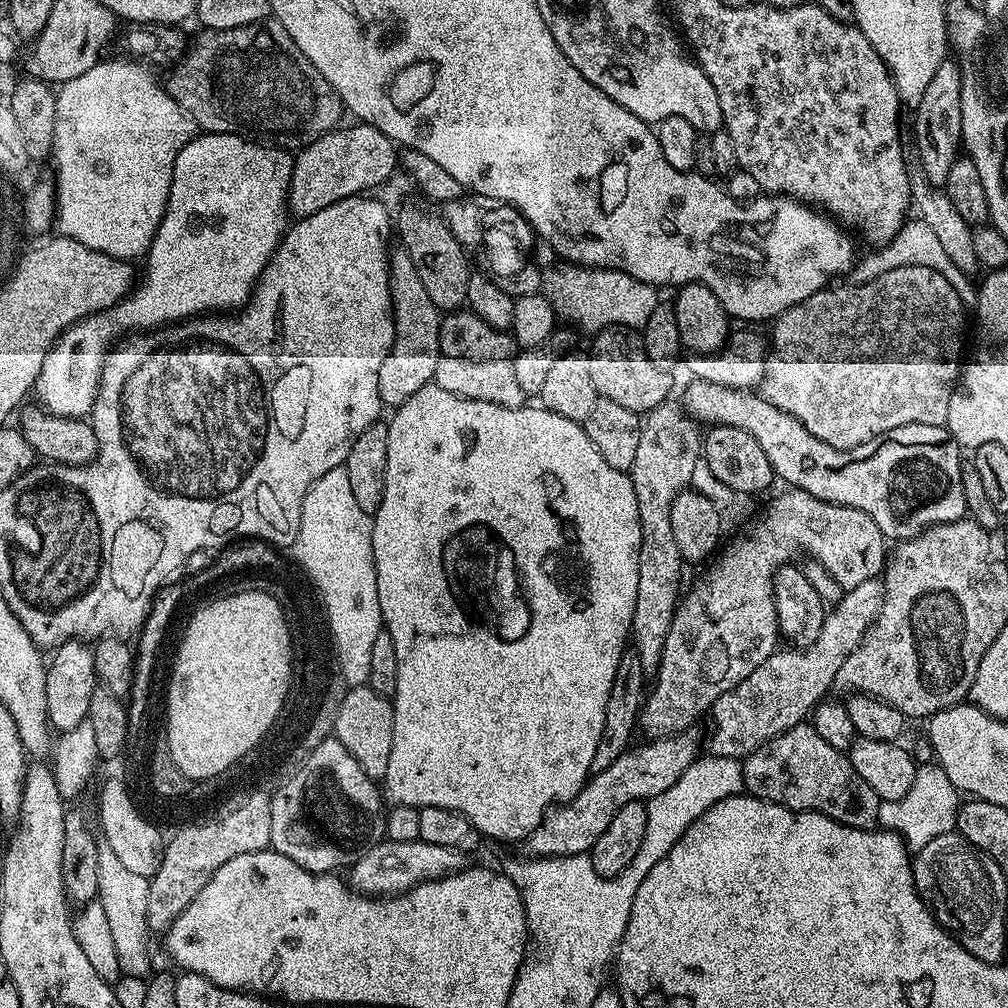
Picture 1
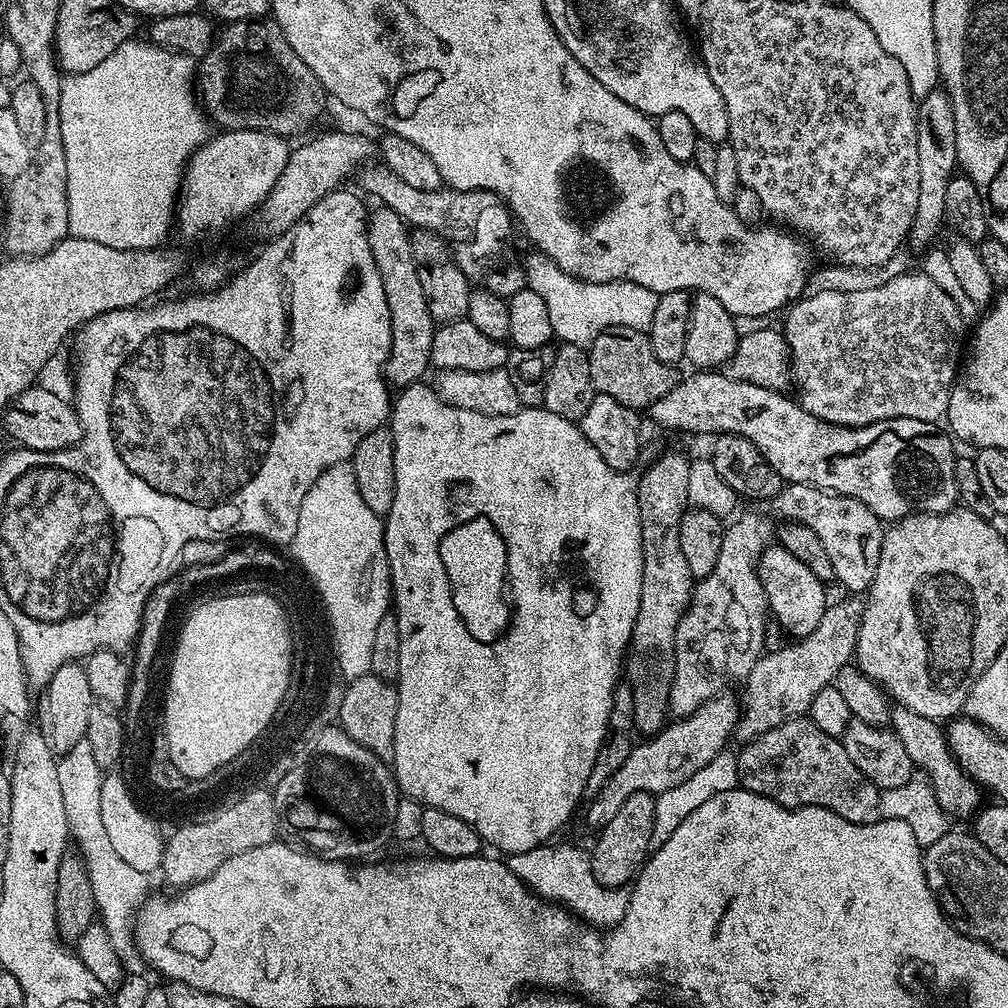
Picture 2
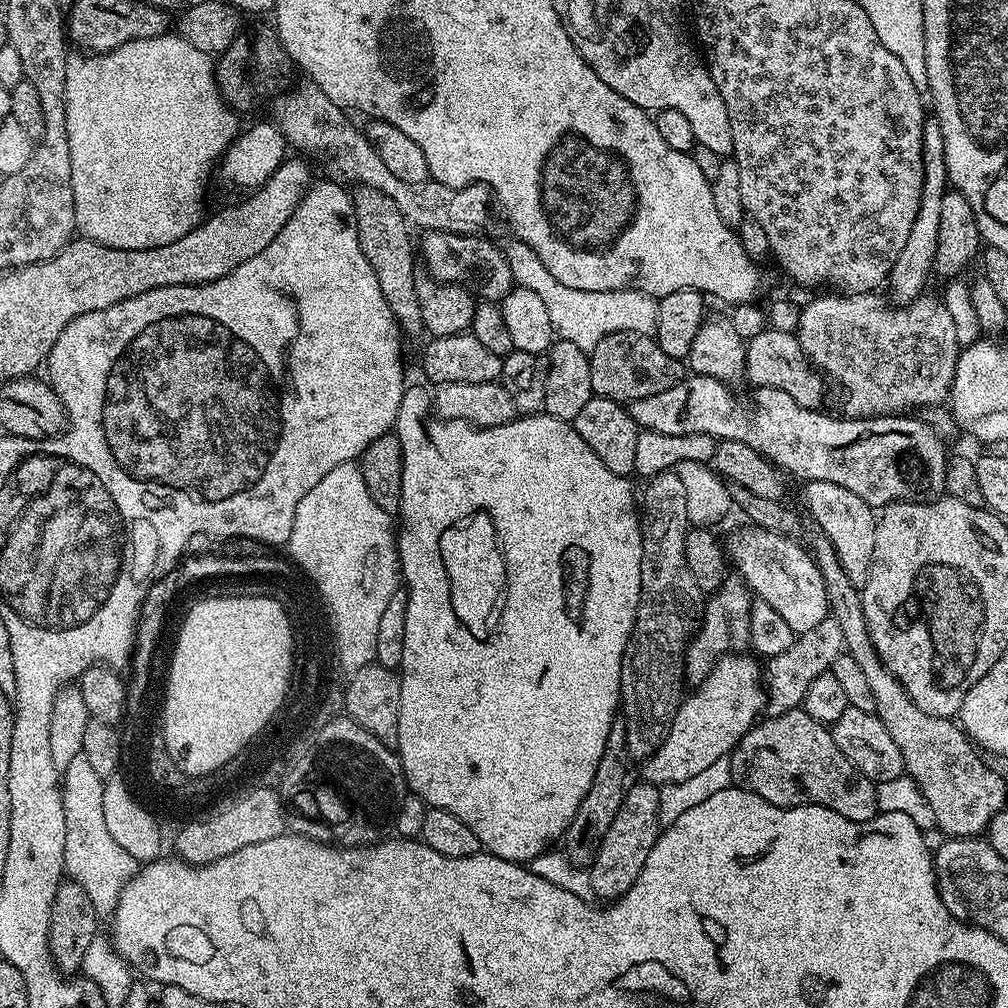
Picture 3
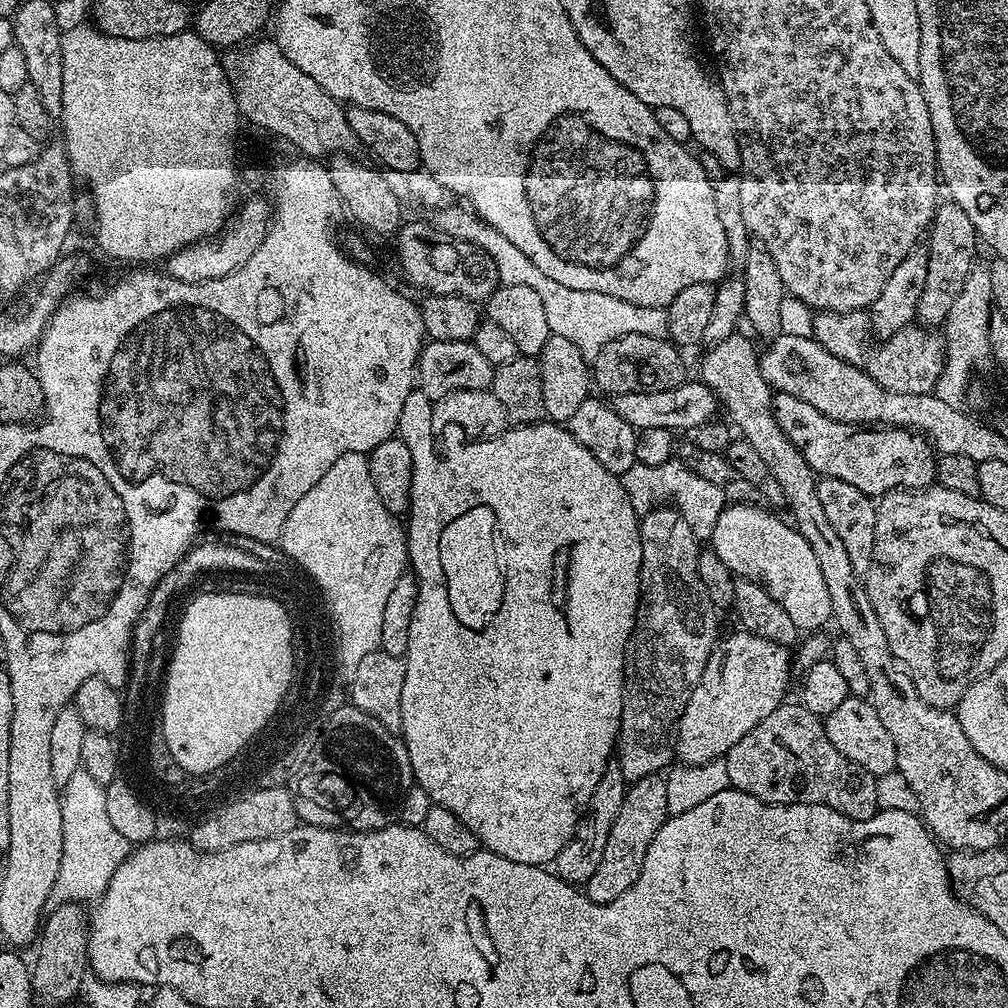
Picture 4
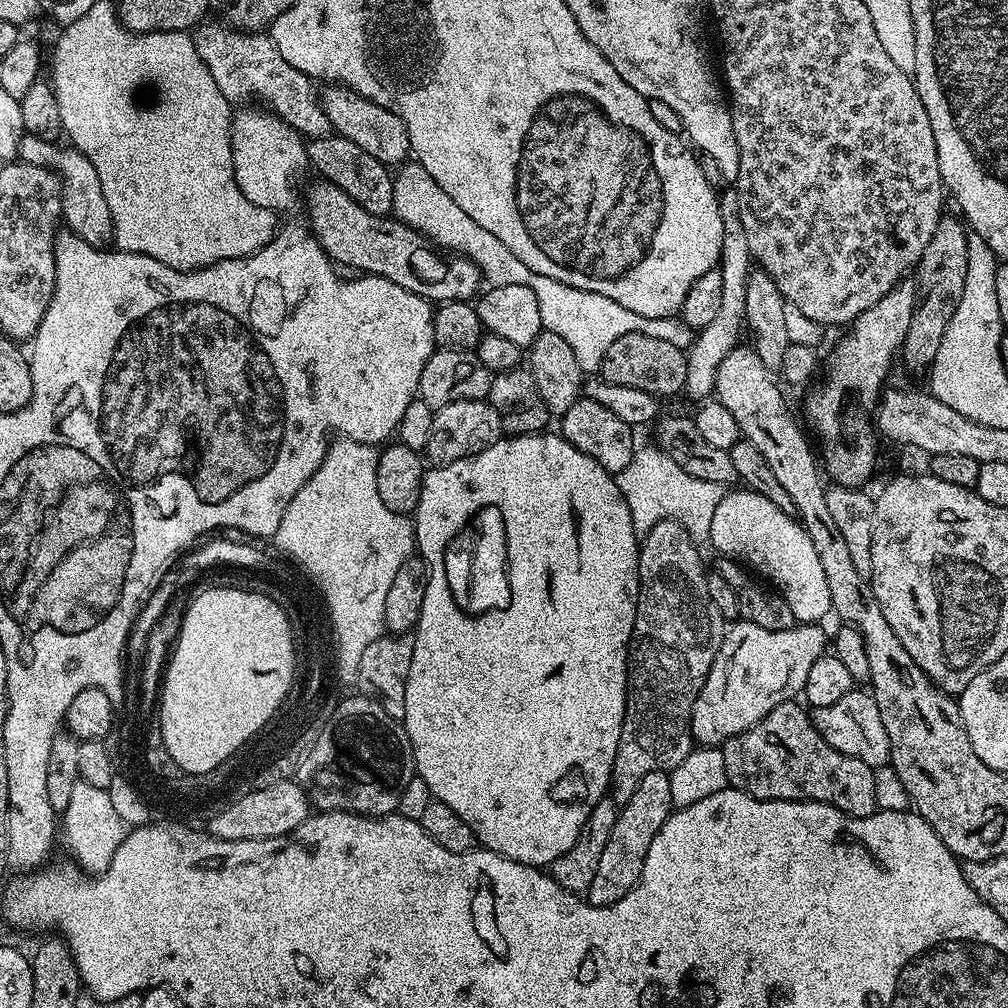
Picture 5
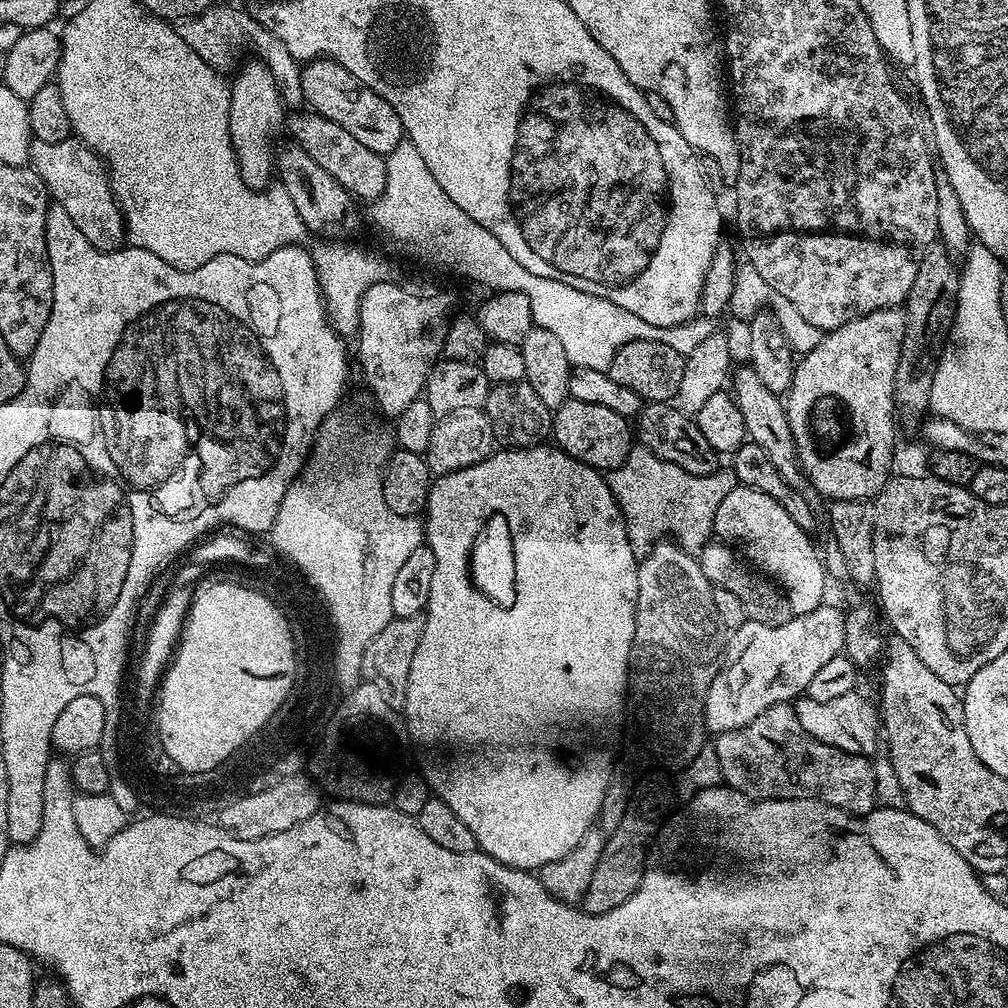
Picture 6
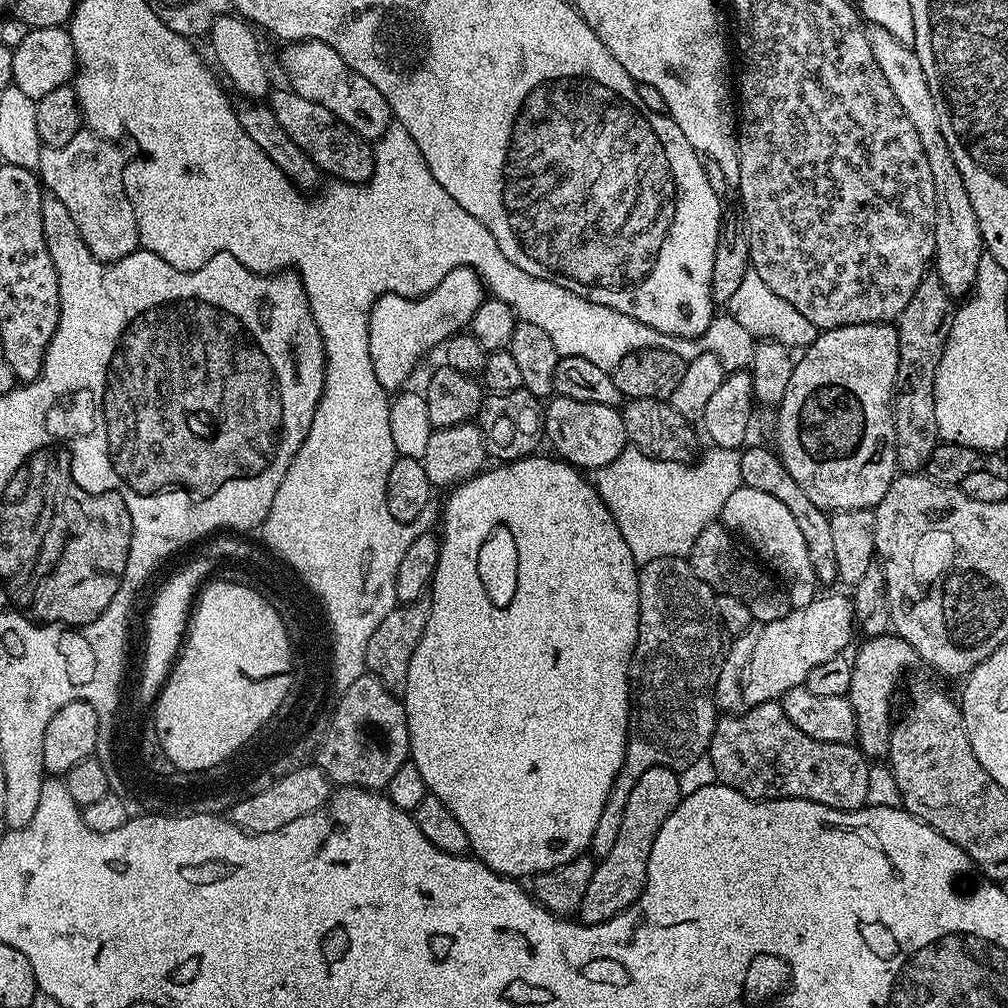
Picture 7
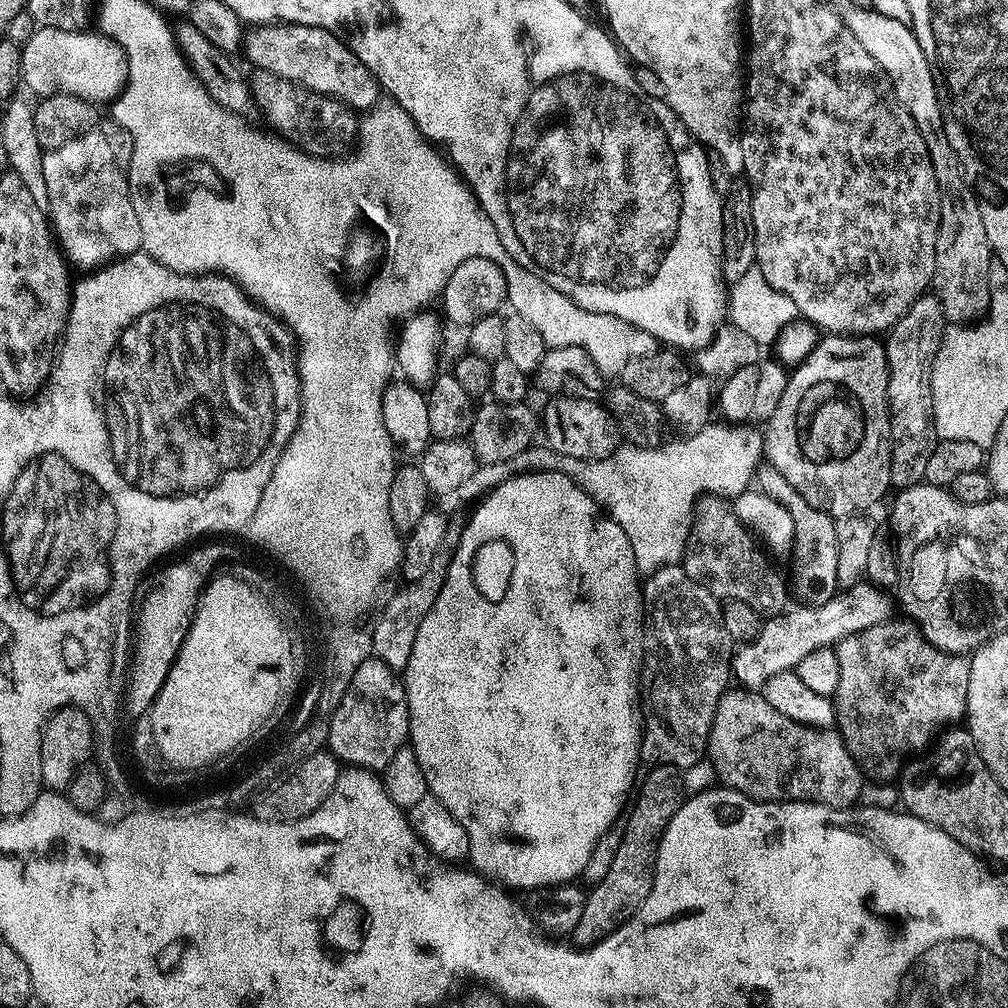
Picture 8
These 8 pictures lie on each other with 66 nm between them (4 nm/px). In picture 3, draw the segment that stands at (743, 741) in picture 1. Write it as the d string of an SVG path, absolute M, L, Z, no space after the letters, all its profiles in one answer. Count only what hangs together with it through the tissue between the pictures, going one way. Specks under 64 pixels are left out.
M829 614L822 622L818 622L818 626L814 626L814 630L799 633L790 650L771 657L766 664L767 715L777 716L792 708L801 707L806 698L806 690L810 690L814 678L831 669L832 663L842 654L843 648L842 630L835 617Z

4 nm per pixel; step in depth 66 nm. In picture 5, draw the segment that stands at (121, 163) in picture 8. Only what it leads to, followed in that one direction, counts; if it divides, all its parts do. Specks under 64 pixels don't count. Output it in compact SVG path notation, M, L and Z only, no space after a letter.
M25 134L20 140L18 156L25 164L42 166L59 176L63 223L87 244L92 244L95 248L104 248L112 240L112 219L110 206L106 206L106 194L102 194L102 186L98 182L98 170L94 170L90 158L86 158L86 154L82 154L77 148L59 148L60 146L59 143Z

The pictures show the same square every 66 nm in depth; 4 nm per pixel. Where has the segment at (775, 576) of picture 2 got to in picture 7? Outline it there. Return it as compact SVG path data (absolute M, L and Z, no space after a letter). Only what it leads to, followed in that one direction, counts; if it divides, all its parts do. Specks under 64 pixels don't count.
M741 486L734 490L734 494L730 494L730 498L726 498L726 506L722 506L719 519L729 532L741 537L744 535L749 540L753 548L751 551L761 561L769 560L773 564L771 567L784 591L788 593L788 600L793 608L810 606L810 602L818 595L818 581L810 562L810 550L806 550L806 542L790 510L786 510L786 506L782 506L782 502L774 498L774 494Z

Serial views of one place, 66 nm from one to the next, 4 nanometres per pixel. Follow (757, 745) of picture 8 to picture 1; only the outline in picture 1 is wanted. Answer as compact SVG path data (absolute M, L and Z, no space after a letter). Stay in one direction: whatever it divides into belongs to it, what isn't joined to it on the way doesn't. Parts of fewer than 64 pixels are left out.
M805 722L778 734L772 740L767 740L758 750L754 750L749 756L745 756L744 766L744 792L749 796L757 796L771 804L780 804L792 812L817 812L823 816L834 818L834 822L845 824L851 828L877 827L878 810L881 798L870 790L866 778L854 770L845 753L834 750L830 742L824 741L818 730L814 730L811 723Z

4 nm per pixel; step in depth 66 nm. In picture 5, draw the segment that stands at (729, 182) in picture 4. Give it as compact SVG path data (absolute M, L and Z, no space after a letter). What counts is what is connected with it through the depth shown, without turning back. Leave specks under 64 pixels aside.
M735 190L721 191L718 196L720 202L720 217L722 218L722 246L718 267L722 274L722 302L718 306L716 317L704 328L695 333L692 344L687 348L686 382L684 392L692 395L697 402L711 397L716 390L718 365L722 358L730 354L730 350L737 347L740 328L745 327L746 321L746 282L754 261L750 254L750 242L746 242L746 230L742 227L738 194Z

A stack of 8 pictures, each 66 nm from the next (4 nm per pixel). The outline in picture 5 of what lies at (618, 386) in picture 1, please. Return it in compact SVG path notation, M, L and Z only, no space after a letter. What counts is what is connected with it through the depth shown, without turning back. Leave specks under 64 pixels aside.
M645 332L622 334L622 338L617 338L610 350L606 350L598 376L618 386L634 386L634 390L646 390L646 394L665 398L684 392L687 361L685 349L670 346L670 342L662 342L662 338L650 338Z

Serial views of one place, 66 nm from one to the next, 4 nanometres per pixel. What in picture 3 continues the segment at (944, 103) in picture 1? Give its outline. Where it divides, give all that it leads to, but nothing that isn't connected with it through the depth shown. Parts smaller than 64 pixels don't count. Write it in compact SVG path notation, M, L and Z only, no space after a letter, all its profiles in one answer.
M934 118L924 121L922 130L922 198L918 206L918 214L914 218L914 226L910 226L910 238L906 238L906 246L902 254L898 254L898 262L894 262L892 273L888 275L886 288L892 291L891 299L897 305L914 302L925 293L928 275L933 275L934 254L938 250L938 218L942 211L942 198L949 187L946 170L946 142L942 142L942 126Z

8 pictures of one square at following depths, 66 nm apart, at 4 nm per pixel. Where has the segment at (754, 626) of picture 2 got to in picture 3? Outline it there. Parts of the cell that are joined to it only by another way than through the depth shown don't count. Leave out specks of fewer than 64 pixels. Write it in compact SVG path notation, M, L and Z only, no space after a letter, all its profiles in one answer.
M739 575L725 576L720 588L707 597L703 613L698 621L698 627L684 654L684 675L689 685L700 684L710 674L714 658L729 654L740 654L749 647L750 610L754 596L747 584Z

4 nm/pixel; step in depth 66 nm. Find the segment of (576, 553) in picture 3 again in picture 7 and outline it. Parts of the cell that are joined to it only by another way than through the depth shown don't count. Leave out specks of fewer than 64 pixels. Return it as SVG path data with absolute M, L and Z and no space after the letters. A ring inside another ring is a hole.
M540 455L497 463L497 468L489 467L464 483L455 485L447 493L444 516L442 512L444 536L439 537L440 561L430 589L430 618L414 649L414 658L410 658L410 674L406 674L406 686L402 693L411 763L418 766L429 793L442 798L450 814L454 814L462 830L466 830L471 855L498 875L509 878L531 878L538 872L554 870L576 860L589 851L594 826L598 826L598 818L616 784L616 776L628 749L628 666L632 663L640 625L638 565L630 554L630 546L626 546L626 538L622 538L622 530L618 530L614 522L612 511L600 499L591 479L581 469L563 458ZM504 544L512 547L512 560L516 565L512 568L512 590L500 600L492 590L491 578L484 576L484 567L492 554L503 550Z

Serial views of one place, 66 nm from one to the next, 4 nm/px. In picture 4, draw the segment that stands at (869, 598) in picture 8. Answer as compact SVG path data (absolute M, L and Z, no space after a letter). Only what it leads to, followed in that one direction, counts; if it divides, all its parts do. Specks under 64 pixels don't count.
M735 630L728 637L721 639L713 648L706 662L706 670L702 670L702 678L698 686L690 694L686 702L686 710L680 723L676 725L674 752L680 764L705 764L711 760L719 760L728 755L728 751L742 738L742 734L750 734L766 714L771 714L779 704L785 703L788 683L792 680L794 660L789 649L778 642L770 642L747 630Z

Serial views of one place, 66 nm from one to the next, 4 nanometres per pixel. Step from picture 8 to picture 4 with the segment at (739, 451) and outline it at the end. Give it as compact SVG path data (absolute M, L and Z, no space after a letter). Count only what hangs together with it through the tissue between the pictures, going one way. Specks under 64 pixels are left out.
M671 458L661 465L644 465L636 463L633 468L626 470L622 477L624 489L630 498L637 514L649 512L651 508L674 502L674 506L690 522L690 530L696 535L697 541L711 541L714 526L718 522L718 514L726 507L724 492L714 486L714 482L706 482L694 470L690 470L679 459Z

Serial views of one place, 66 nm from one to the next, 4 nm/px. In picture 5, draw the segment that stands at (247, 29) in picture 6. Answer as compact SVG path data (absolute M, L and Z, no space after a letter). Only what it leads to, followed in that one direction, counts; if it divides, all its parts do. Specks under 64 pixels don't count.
M201 23L193 33L195 50L230 104L248 102L251 96L256 96L299 135L316 139L331 133L331 124L318 101L312 78L287 62L271 35L261 31L241 31L223 23L208 23Z

